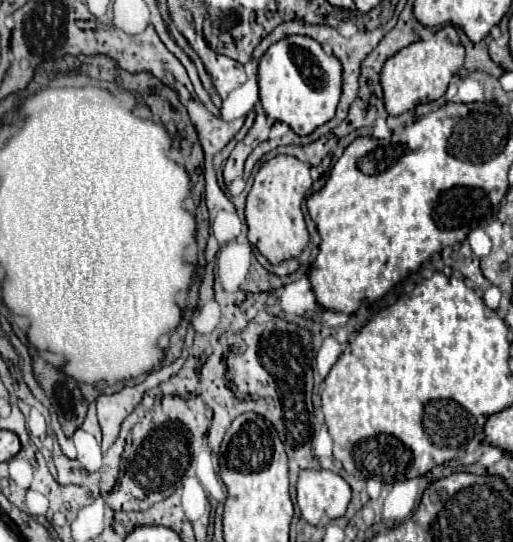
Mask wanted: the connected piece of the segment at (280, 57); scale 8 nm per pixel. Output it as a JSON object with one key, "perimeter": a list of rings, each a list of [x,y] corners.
{"perimeter":[[[292,35],[274,43],[262,55],[258,65],[258,87],[266,115],[286,123],[294,133],[304,137],[336,115],[342,97],[342,67],[340,61],[326,55],[314,39]]]}

